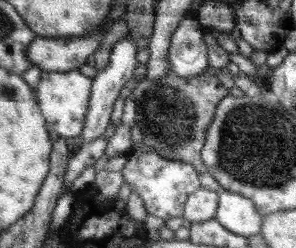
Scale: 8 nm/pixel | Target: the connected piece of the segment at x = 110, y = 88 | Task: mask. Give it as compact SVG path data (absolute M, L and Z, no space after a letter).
M127 33L123 39L118 41L112 48L108 66L98 72L93 80L93 90L91 91L91 100L89 111L86 112L86 127L83 128L81 140L84 143L91 142L97 137L102 136L106 127L110 123L111 112L113 111L114 101L120 96L120 90L123 85L133 77L133 72L137 67L137 34Z

